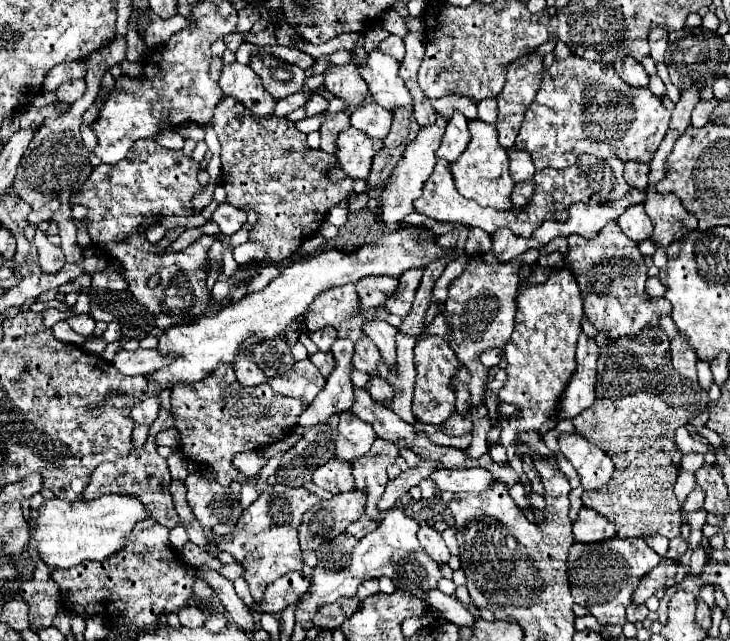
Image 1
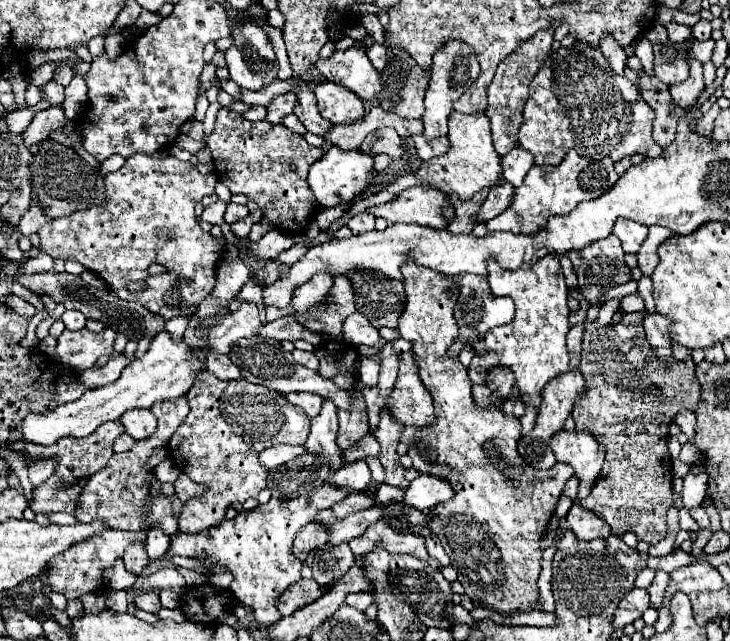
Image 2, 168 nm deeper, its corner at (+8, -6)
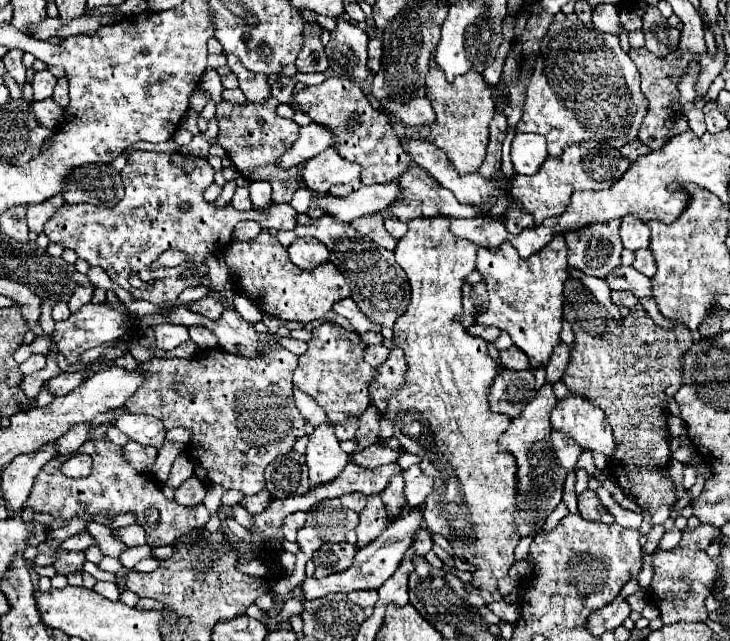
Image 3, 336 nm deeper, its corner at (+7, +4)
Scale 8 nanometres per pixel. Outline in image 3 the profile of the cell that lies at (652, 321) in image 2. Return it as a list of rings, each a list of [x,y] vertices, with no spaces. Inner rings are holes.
[[[616,267],[608,277],[606,277],[606,283],[610,289],[624,289],[624,291],[630,291],[634,293],[640,301],[642,299],[652,299],[652,281],[638,273],[634,267]]]

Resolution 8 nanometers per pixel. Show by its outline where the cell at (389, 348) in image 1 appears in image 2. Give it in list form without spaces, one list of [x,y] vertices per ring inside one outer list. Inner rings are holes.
[[[361,313],[349,315],[349,319],[345,319],[343,323],[341,333],[345,341],[367,345],[367,347],[373,347],[379,341],[379,331]]]

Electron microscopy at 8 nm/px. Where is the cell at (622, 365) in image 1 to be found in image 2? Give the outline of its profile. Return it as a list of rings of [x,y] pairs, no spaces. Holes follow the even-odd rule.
[[[625,313],[615,325],[599,325],[597,321],[587,321],[583,329],[583,351],[581,351],[581,377],[587,381],[585,395],[575,403],[571,415],[579,431],[591,431],[597,441],[607,449],[605,465],[599,479],[587,499],[579,503],[591,509],[597,517],[607,521],[613,535],[623,535],[633,531],[639,541],[649,545],[659,543],[667,533],[665,513],[673,505],[671,491],[671,455],[667,451],[669,425],[681,409],[695,409],[699,403],[701,385],[695,379],[693,359],[657,359],[649,347],[643,331],[643,313]]]

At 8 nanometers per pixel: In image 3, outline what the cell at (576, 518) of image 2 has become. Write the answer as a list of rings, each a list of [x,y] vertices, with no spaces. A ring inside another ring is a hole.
[[[584,491],[582,495],[578,495],[578,511],[582,517],[586,517],[590,521],[614,523],[614,515],[606,511],[606,507],[600,503],[600,499],[594,491]]]

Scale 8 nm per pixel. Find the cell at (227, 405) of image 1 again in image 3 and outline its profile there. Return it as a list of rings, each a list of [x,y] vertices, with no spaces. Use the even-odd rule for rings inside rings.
[[[284,347],[280,351],[276,349],[264,353],[264,357],[258,359],[244,359],[222,349],[214,353],[200,351],[192,359],[150,359],[146,363],[146,369],[150,369],[154,377],[150,377],[150,381],[146,381],[146,385],[142,385],[142,389],[138,389],[138,393],[134,393],[130,401],[126,401],[126,409],[158,417],[166,425],[166,429],[190,429],[192,437],[184,455],[190,457],[190,463],[194,465],[194,477],[204,485],[220,485],[224,491],[238,489],[244,495],[256,495],[266,487],[264,469],[268,467],[268,463],[278,455],[290,453],[298,437],[310,435],[314,431],[314,427],[298,413],[292,399],[292,373],[296,365],[298,357]],[[178,377],[184,379],[182,389],[170,389],[170,385]]]

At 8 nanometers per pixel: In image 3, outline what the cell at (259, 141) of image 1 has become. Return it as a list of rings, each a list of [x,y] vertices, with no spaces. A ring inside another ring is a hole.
[[[270,97],[262,105],[246,103],[246,105],[232,105],[228,101],[218,103],[216,107],[216,121],[218,121],[218,145],[226,149],[228,159],[234,163],[236,171],[250,179],[250,181],[268,181],[272,185],[272,201],[274,203],[290,203],[294,191],[302,185],[300,181],[300,167],[282,169],[276,161],[298,141],[300,127],[290,121],[282,119],[276,113],[278,101]]]

